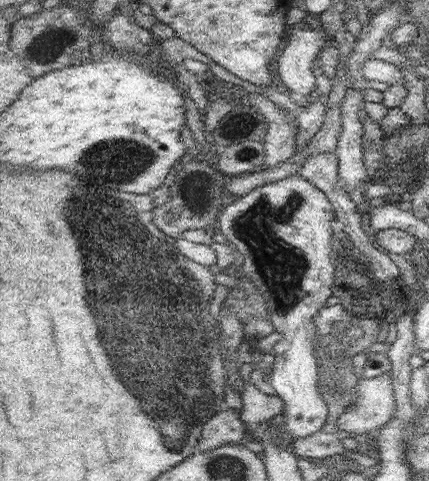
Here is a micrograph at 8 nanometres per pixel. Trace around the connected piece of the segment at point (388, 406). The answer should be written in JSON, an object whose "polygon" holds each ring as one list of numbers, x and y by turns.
{"polygon":[[390,371,376,378,359,379,356,386,359,401,358,403,344,401,346,410,338,419,341,431,362,438,370,430,382,428,396,410,392,383]]}

